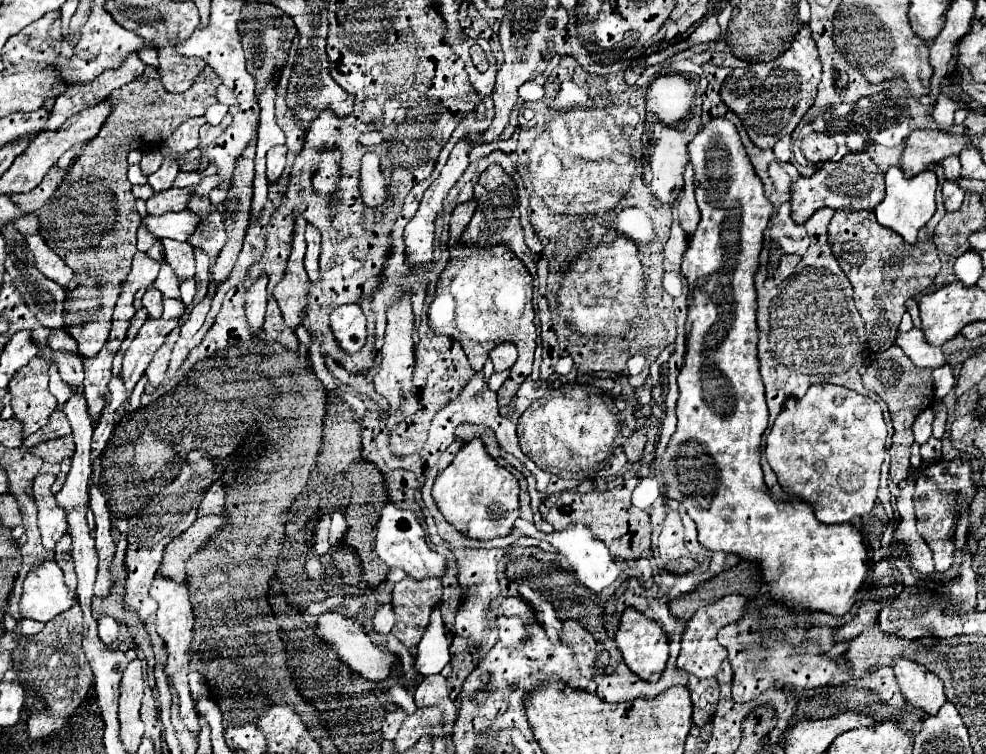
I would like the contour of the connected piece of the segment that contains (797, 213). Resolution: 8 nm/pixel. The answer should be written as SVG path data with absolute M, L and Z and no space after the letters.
M848 152L838 162L822 164L812 176L798 178L790 186L790 204L792 204L792 218L796 224L804 224L818 208L830 206L836 210L846 212L860 212L860 210L874 210L884 196L884 176L878 166L870 160L866 152Z

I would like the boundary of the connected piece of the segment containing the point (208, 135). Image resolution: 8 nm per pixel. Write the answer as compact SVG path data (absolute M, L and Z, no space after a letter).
M228 113L217 126L205 124L200 129L200 143L198 148L200 150L208 146L214 139L223 133L233 121L233 115Z

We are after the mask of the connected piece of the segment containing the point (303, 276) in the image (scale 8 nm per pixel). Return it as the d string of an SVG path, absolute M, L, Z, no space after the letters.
M296 216L296 218L298 218L298 226L294 230L294 246L288 258L286 274L282 282L274 288L274 298L282 310L284 324L292 330L296 330L302 324L302 316L306 314L306 308L308 308L308 286L310 286L308 274L304 270L306 220L302 216Z

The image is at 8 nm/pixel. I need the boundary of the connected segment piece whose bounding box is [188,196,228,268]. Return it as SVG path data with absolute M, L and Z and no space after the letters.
M194 196L190 200L188 208L190 208L190 212L202 214L202 222L200 222L198 230L194 230L194 234L188 238L188 242L192 246L198 246L202 252L206 252L210 256L210 268L212 268L216 264L220 250L224 248L224 244L228 240L222 216L214 210L214 204L208 198Z

